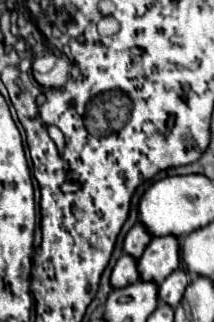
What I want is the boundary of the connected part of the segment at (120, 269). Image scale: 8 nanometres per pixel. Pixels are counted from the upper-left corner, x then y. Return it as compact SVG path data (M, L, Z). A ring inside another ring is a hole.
M123 254L117 260L117 264L115 264L113 272L111 272L111 286L113 288L125 288L125 286L135 284L137 280L139 280L137 260L131 258L131 256L127 256L127 254Z

